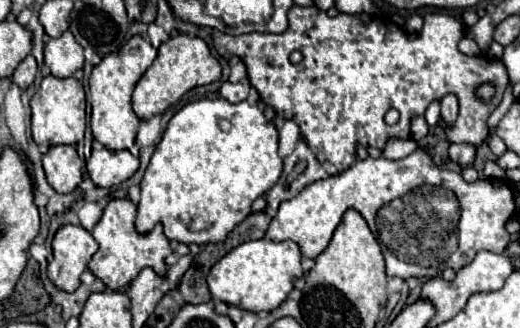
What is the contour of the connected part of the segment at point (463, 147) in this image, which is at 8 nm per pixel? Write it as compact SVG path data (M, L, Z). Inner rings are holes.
M451 144L449 158L459 166L469 166L475 160L476 150L477 147L471 144Z

